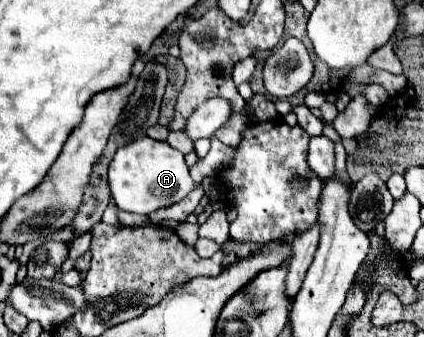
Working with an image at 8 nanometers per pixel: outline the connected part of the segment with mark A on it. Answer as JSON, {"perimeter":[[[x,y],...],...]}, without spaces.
{"perimeter":[[[145,136],[129,142],[127,146],[121,146],[115,152],[109,166],[109,186],[119,210],[147,216],[157,208],[181,202],[197,184],[193,182],[185,158],[179,150],[171,148],[167,142],[157,142]]]}

